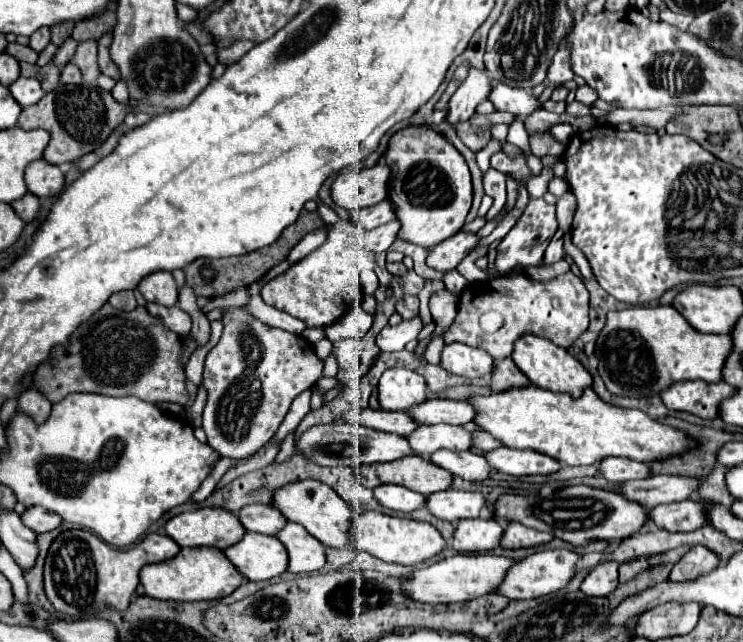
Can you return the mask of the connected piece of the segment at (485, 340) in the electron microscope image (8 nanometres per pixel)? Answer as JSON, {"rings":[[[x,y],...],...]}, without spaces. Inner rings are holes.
{"rings":[[[572,271],[558,275],[550,281],[536,281],[536,279],[520,273],[514,277],[500,275],[500,277],[482,281],[482,283],[470,283],[460,293],[458,315],[456,315],[454,323],[448,327],[448,331],[444,333],[444,341],[446,343],[460,341],[460,343],[468,343],[472,347],[480,347],[480,349],[488,351],[494,359],[510,357],[516,337],[520,337],[524,333],[534,333],[534,335],[552,339],[560,347],[570,347],[588,329],[588,301],[590,301],[590,295],[588,295],[588,289],[584,287],[584,281],[580,277],[576,277]]]}

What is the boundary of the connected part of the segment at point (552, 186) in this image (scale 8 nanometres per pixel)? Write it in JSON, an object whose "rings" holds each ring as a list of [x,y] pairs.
{"rings":[[[552,177],[552,181],[548,183],[548,191],[560,199],[568,191],[568,183],[562,177]]]}

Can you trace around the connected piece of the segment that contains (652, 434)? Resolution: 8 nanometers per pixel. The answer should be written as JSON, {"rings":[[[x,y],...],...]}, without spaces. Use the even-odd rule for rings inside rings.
{"rings":[[[530,383],[526,387],[510,387],[506,391],[492,393],[492,395],[472,395],[468,397],[468,403],[474,409],[472,423],[478,425],[482,431],[490,433],[502,445],[514,447],[514,449],[532,449],[532,451],[550,455],[558,459],[560,465],[594,465],[600,459],[610,457],[610,455],[628,457],[634,461],[652,461],[652,459],[670,457],[674,453],[682,453],[688,447],[692,447],[690,439],[682,431],[662,425],[638,409],[622,409],[622,407],[604,403],[590,387],[586,387],[582,395],[574,399],[568,393],[546,391]]]}

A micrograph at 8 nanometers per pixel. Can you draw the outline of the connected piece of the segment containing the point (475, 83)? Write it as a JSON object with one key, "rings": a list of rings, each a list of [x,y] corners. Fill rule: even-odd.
{"rings":[[[470,69],[466,81],[452,95],[444,121],[450,127],[468,121],[476,113],[476,105],[486,99],[486,91],[490,91],[490,79],[484,75],[484,71]]]}

